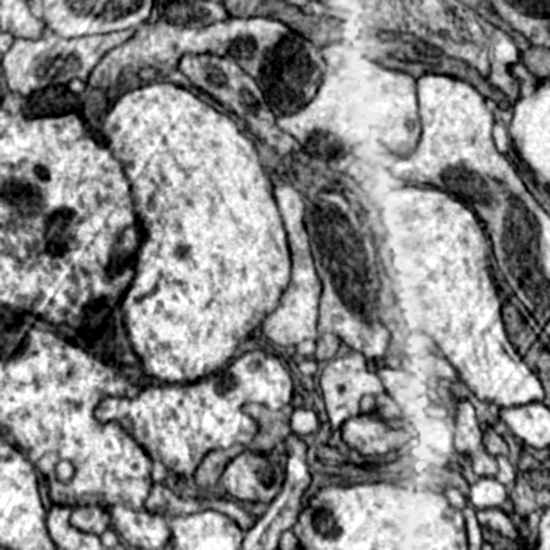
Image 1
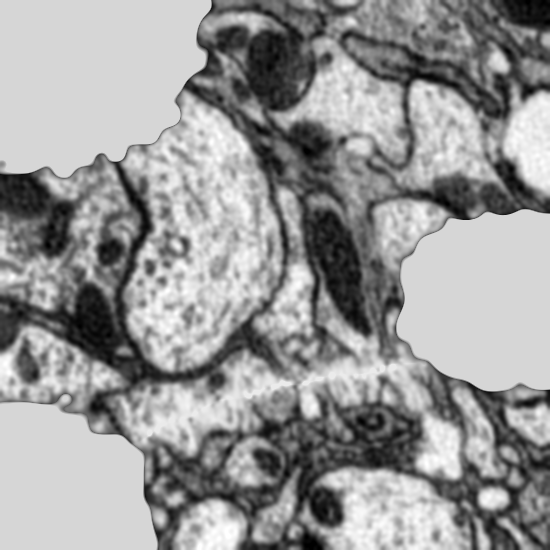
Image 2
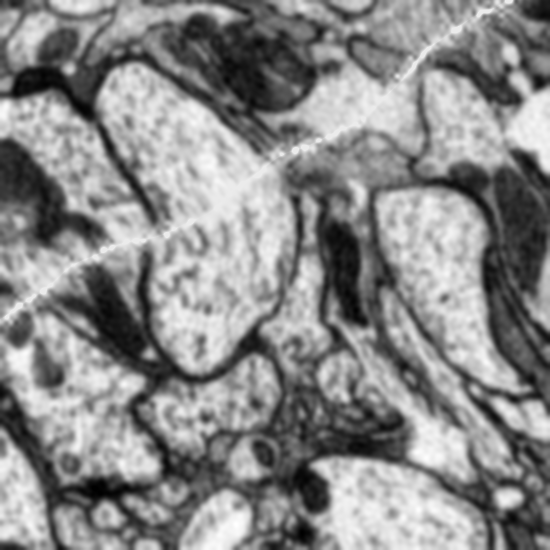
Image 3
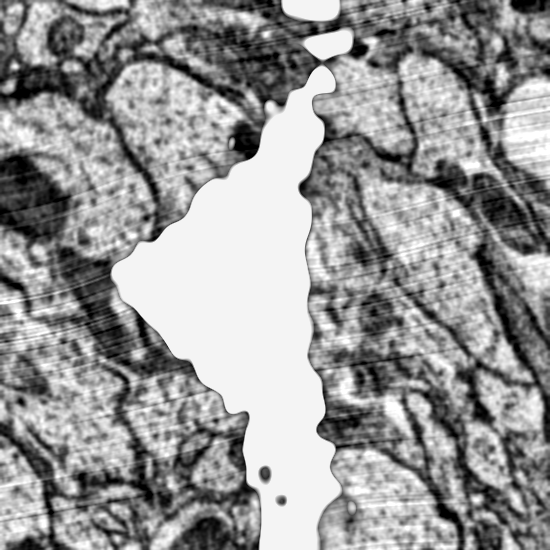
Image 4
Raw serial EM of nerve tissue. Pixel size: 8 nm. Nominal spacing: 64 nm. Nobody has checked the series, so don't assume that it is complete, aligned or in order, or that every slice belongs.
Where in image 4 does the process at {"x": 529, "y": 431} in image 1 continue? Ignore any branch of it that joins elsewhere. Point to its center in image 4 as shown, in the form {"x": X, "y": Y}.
{"x": 521, "y": 408}

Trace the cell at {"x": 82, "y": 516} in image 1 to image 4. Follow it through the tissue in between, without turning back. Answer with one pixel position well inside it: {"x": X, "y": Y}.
{"x": 102, "y": 519}

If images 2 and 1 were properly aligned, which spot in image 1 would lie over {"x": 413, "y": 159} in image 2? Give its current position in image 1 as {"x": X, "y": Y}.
{"x": 420, "y": 147}

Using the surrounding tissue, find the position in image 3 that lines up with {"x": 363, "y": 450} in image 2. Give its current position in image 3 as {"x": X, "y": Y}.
{"x": 351, "y": 443}

